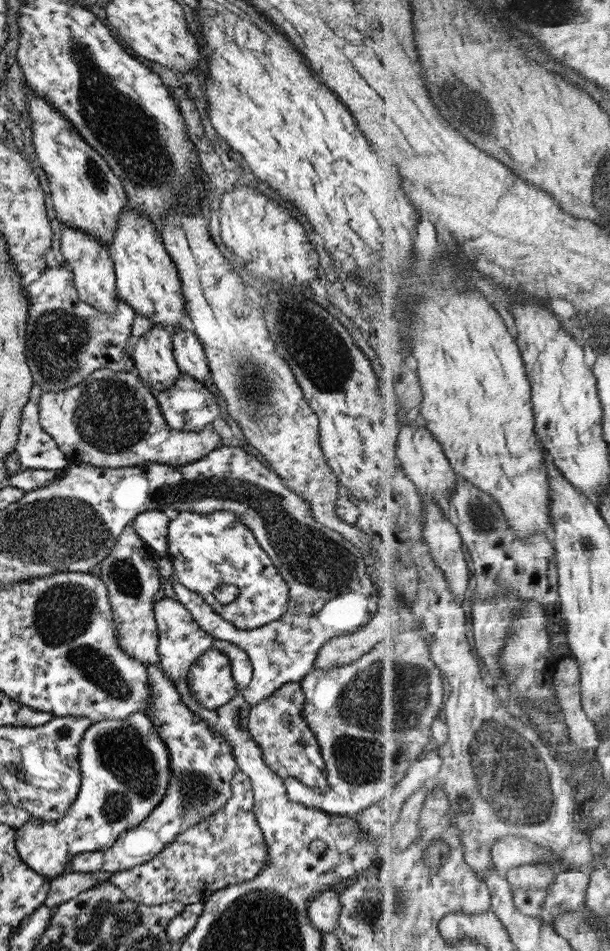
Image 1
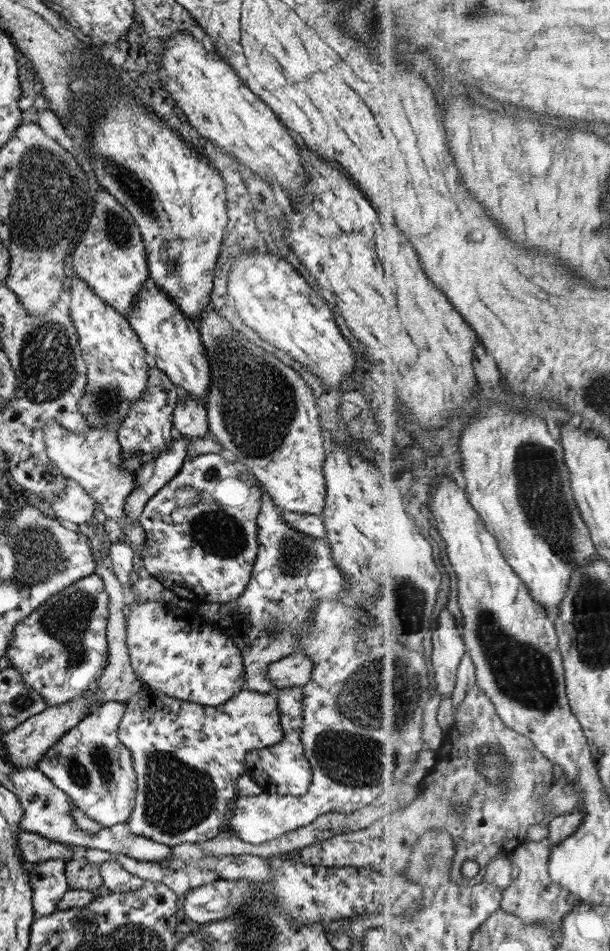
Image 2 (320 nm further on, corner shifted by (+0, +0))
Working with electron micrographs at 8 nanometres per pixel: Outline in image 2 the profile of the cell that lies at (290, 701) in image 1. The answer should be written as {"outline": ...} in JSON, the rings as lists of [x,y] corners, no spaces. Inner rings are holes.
{"outline":[[[291,687],[275,690],[273,694],[278,708],[282,739],[275,745],[252,750],[249,760],[243,765],[243,772],[261,788],[262,793],[274,793],[281,798],[297,798],[307,792],[311,780],[310,766],[300,741],[302,692],[300,687]]]}

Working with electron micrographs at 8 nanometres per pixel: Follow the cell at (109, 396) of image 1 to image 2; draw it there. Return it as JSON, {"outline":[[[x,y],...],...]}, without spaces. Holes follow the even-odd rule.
{"outline":[[[52,420],[43,427],[44,445],[46,455],[59,472],[66,478],[70,478],[91,497],[99,506],[99,510],[107,519],[112,519],[119,525],[125,536],[125,544],[131,548],[136,557],[143,556],[145,537],[143,529],[139,527],[139,520],[129,521],[123,513],[125,497],[134,489],[136,476],[135,470],[122,468],[120,448],[116,443],[116,430],[114,426],[104,428],[90,428],[83,435],[73,435],[66,428],[59,426],[56,420]]]}

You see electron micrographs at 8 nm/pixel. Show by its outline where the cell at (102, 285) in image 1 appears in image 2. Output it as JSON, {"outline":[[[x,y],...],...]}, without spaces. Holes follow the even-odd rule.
{"outline":[[[76,275],[72,278],[69,294],[68,314],[77,333],[86,370],[84,393],[78,400],[77,410],[88,423],[88,428],[118,428],[147,382],[148,367],[143,345],[126,318],[115,313]]]}

